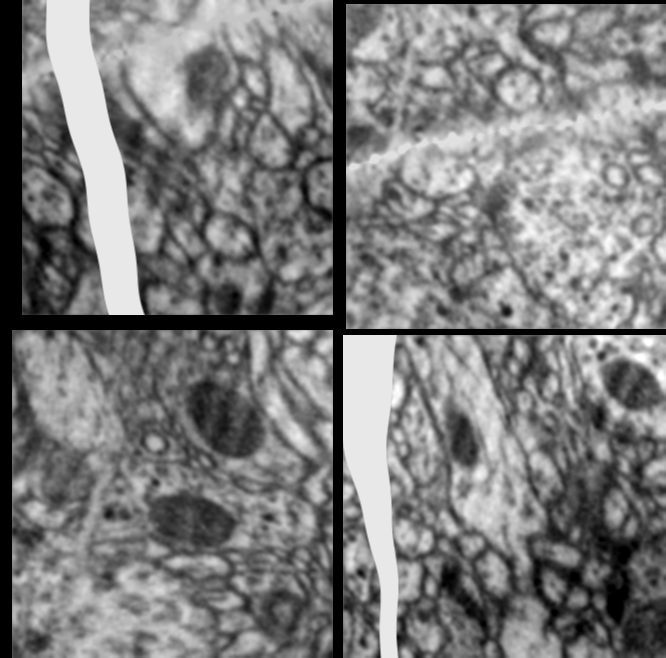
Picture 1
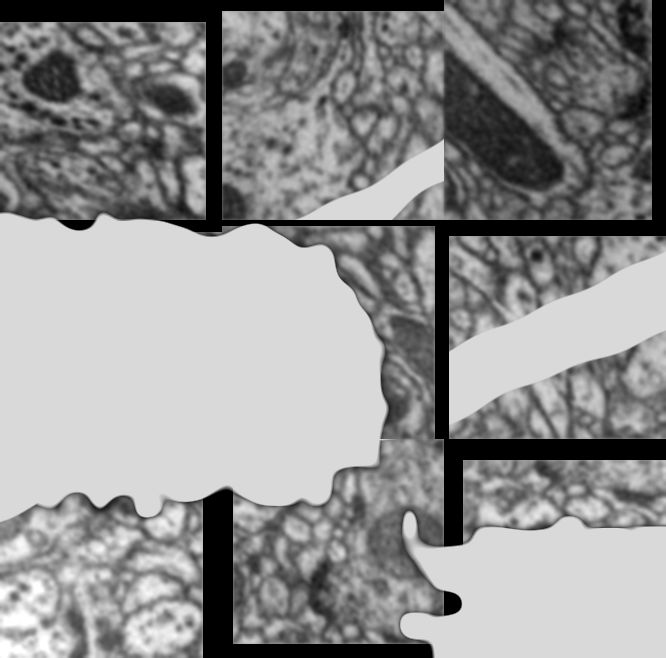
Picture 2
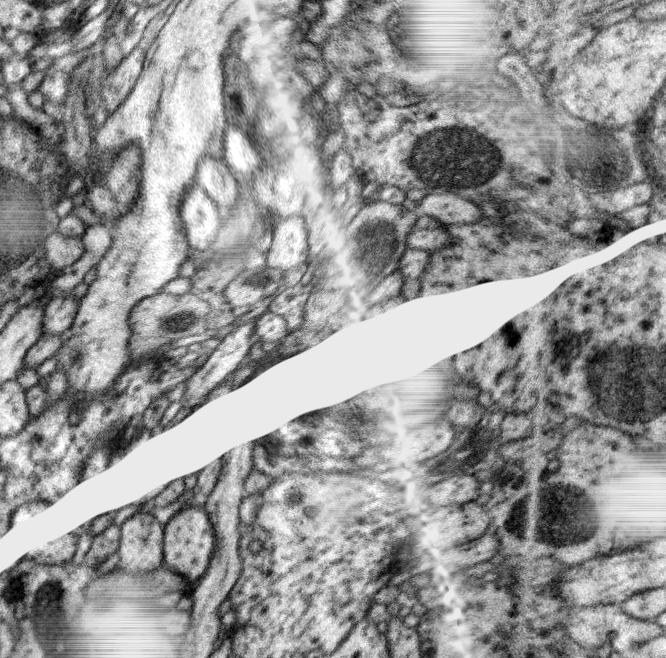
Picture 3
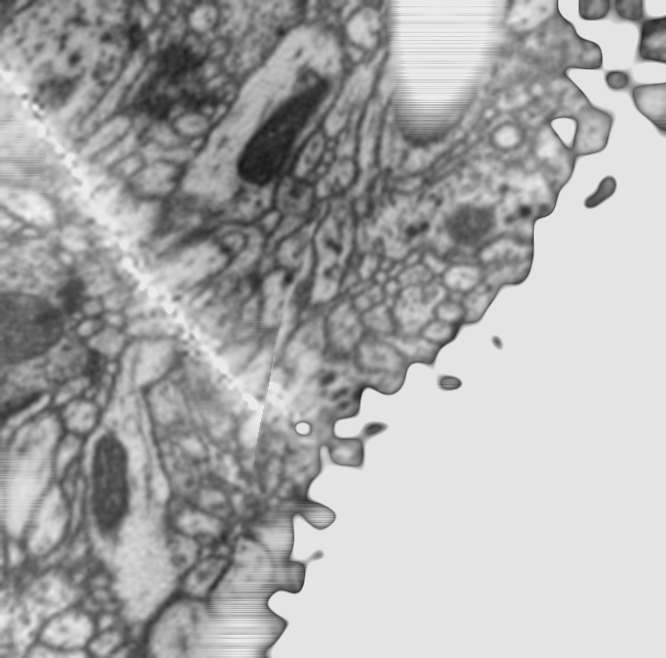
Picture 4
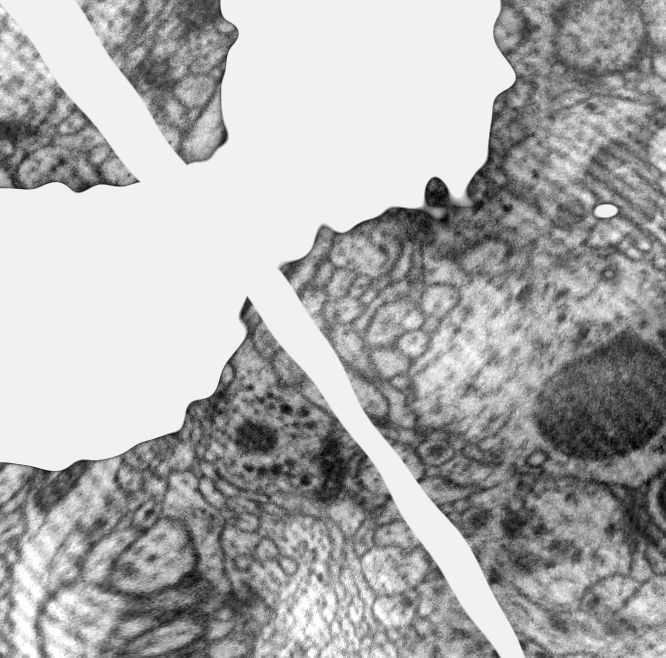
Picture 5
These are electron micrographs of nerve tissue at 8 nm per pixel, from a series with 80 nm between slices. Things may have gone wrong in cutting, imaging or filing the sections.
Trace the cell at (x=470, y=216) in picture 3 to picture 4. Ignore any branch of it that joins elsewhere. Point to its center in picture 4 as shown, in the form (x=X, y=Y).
(x=462, y=277)

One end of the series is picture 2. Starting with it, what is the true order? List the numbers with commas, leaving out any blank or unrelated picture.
2, 5, 4, 1, 3

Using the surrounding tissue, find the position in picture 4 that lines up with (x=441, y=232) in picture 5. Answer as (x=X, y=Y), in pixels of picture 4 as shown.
(x=451, y=219)

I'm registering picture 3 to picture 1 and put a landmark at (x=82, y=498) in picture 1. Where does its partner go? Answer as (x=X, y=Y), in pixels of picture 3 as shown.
(x=573, y=175)

